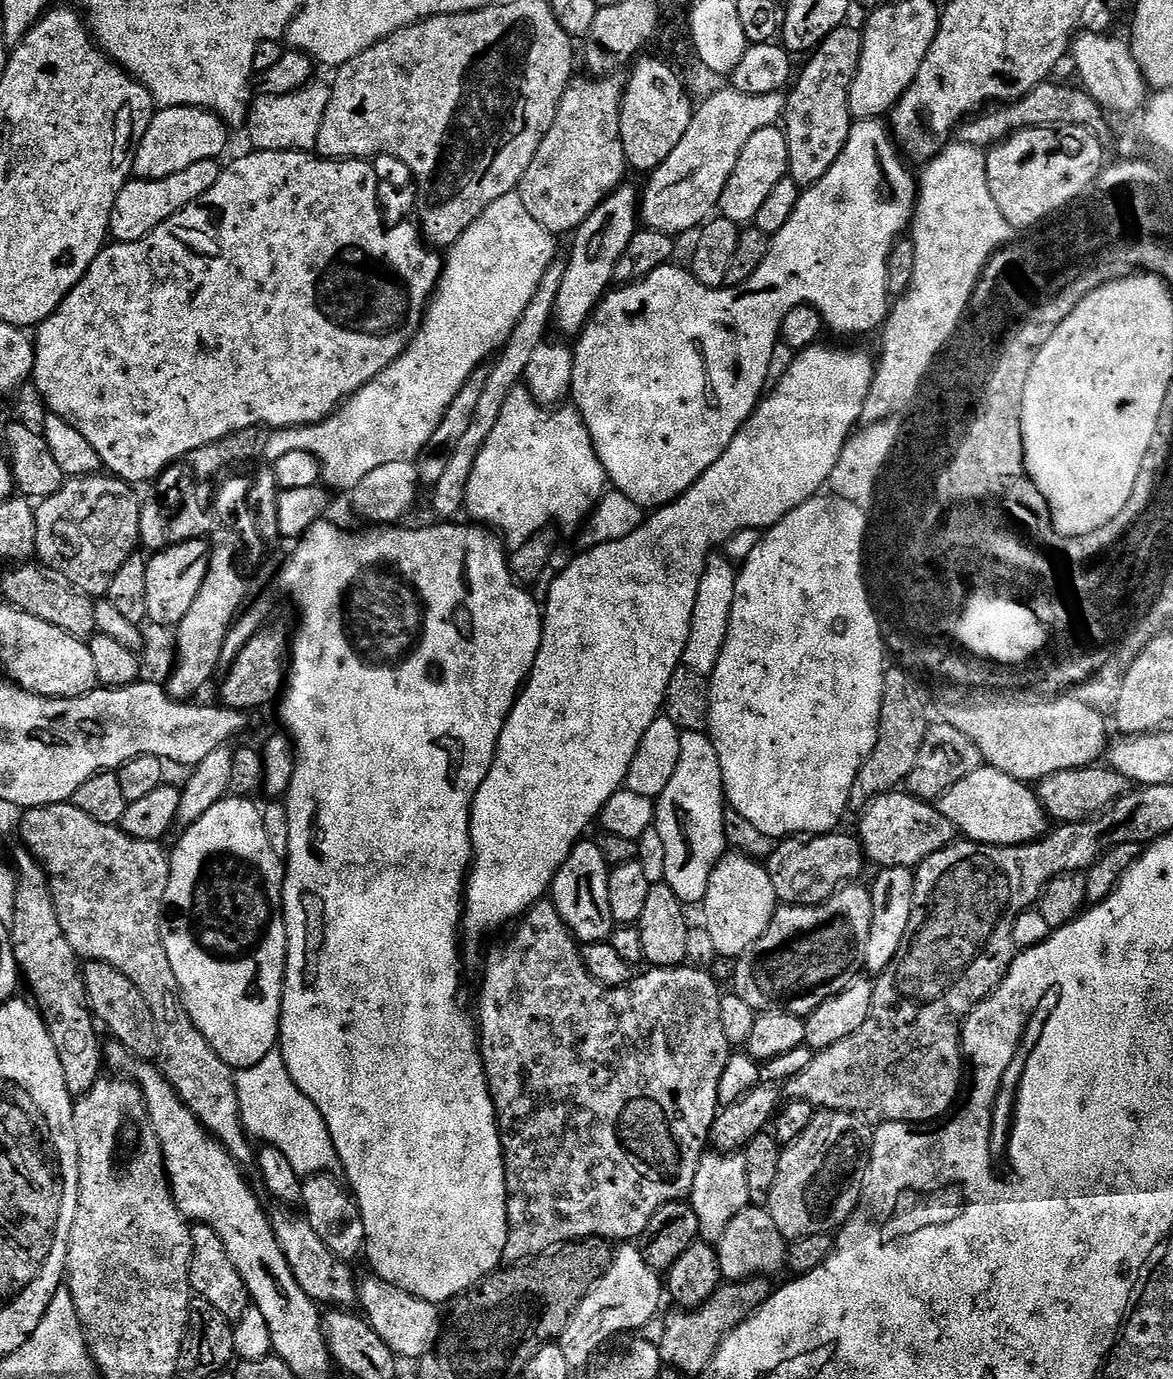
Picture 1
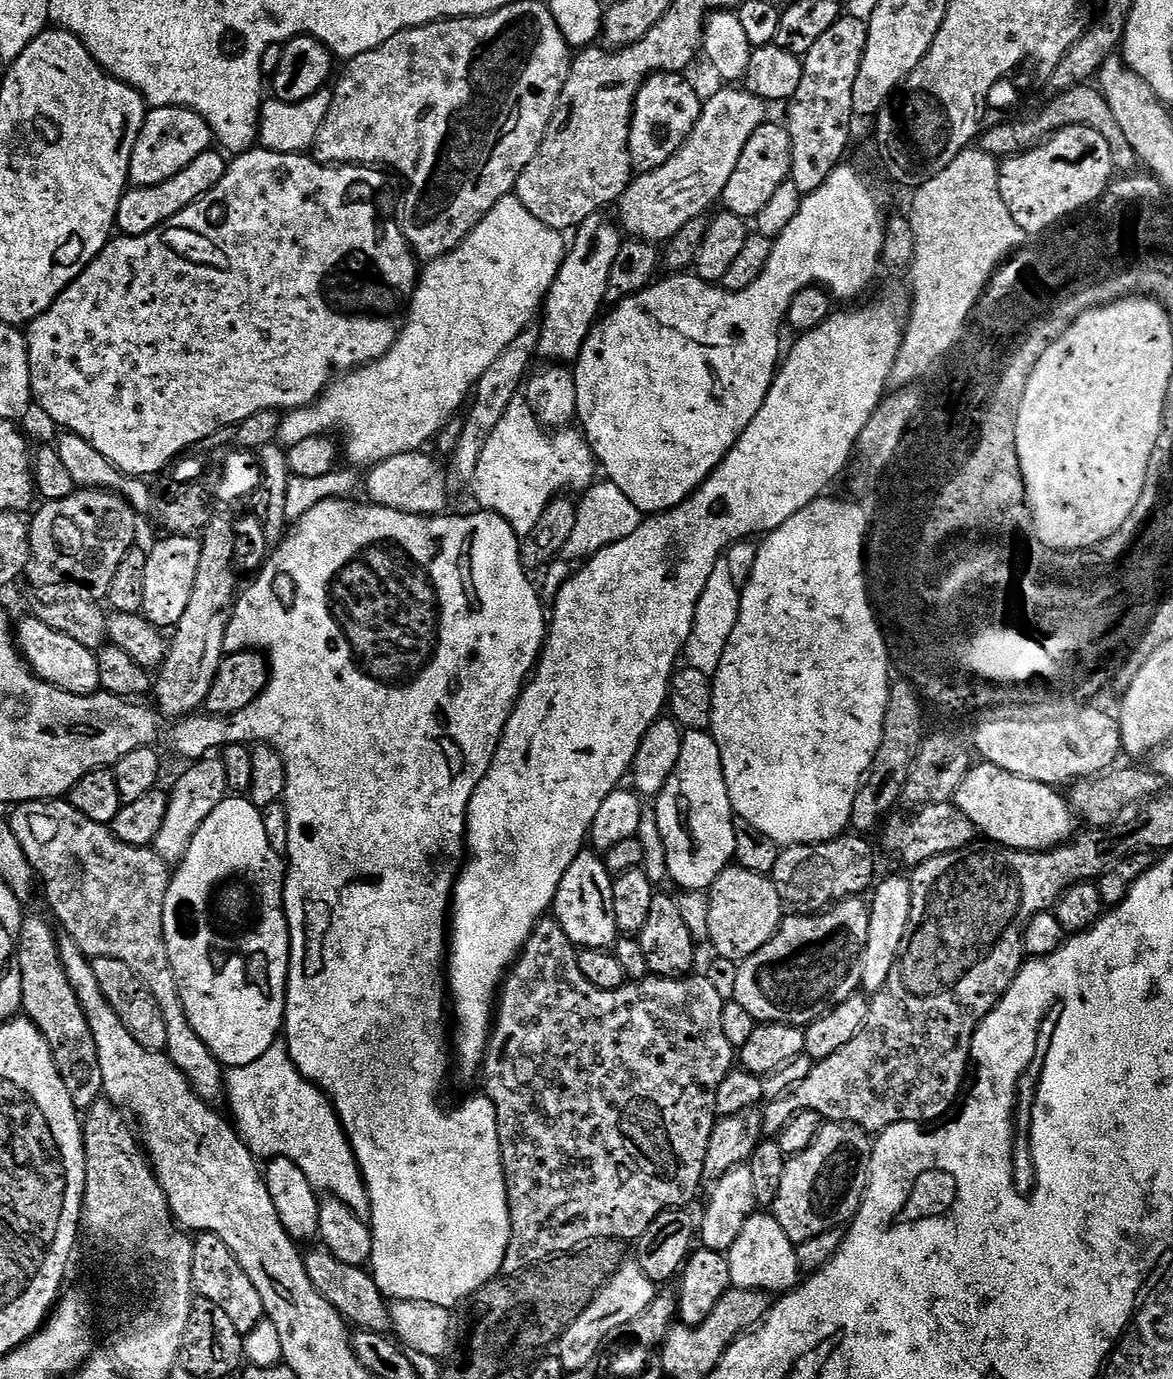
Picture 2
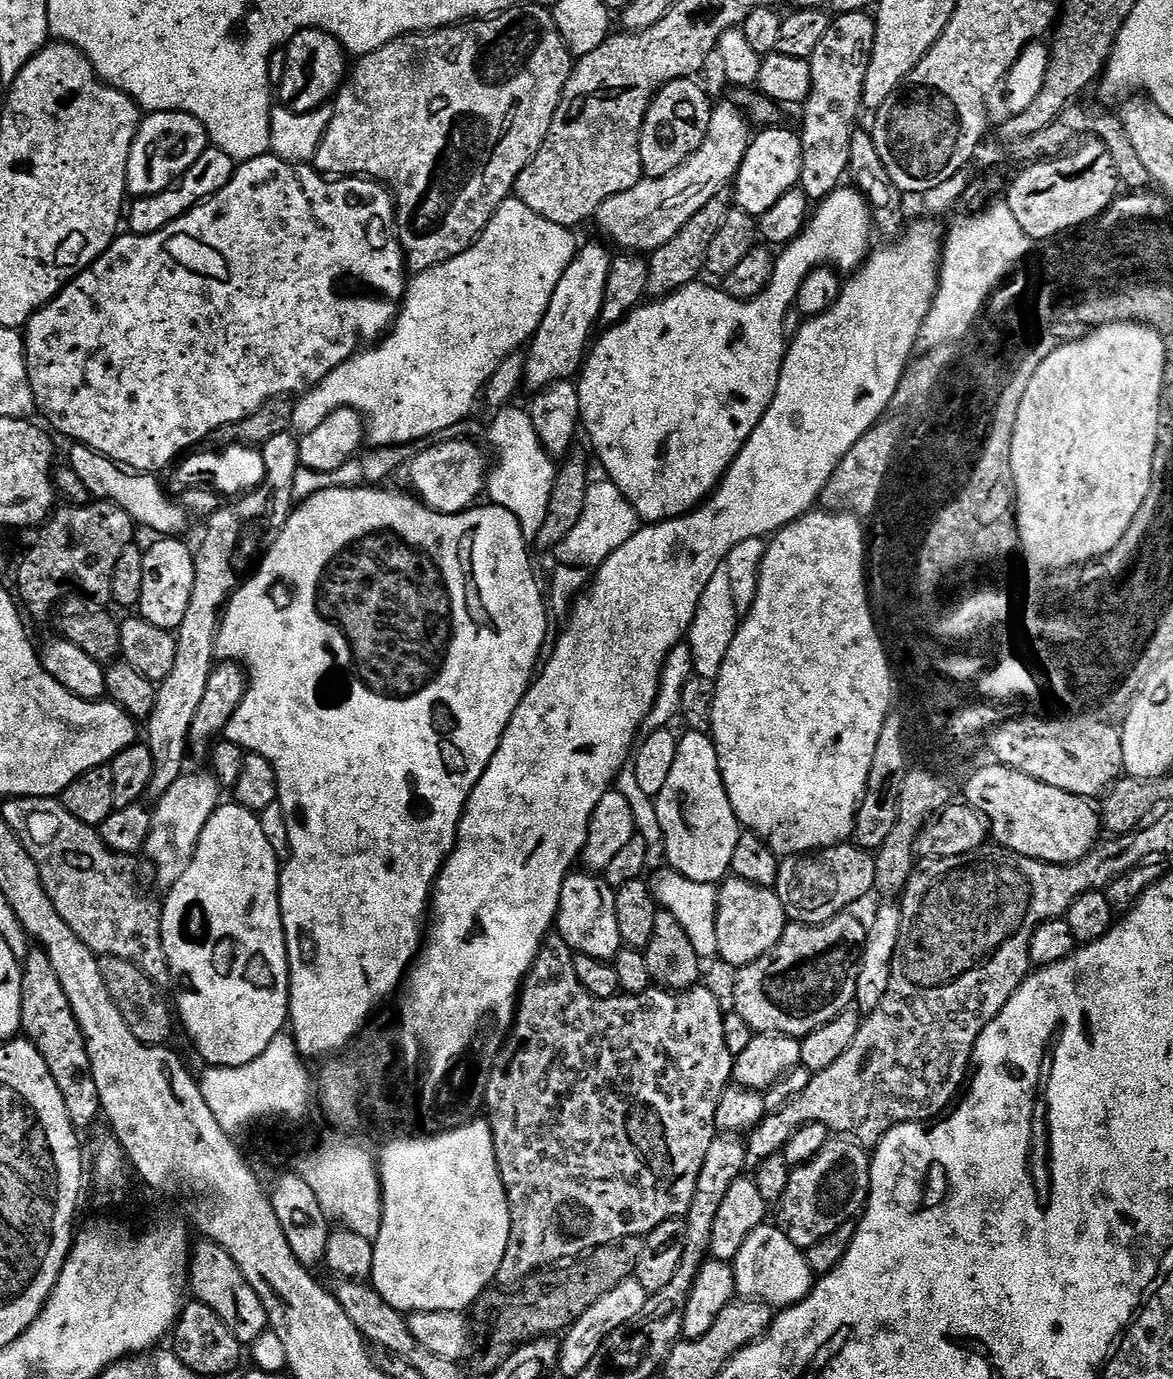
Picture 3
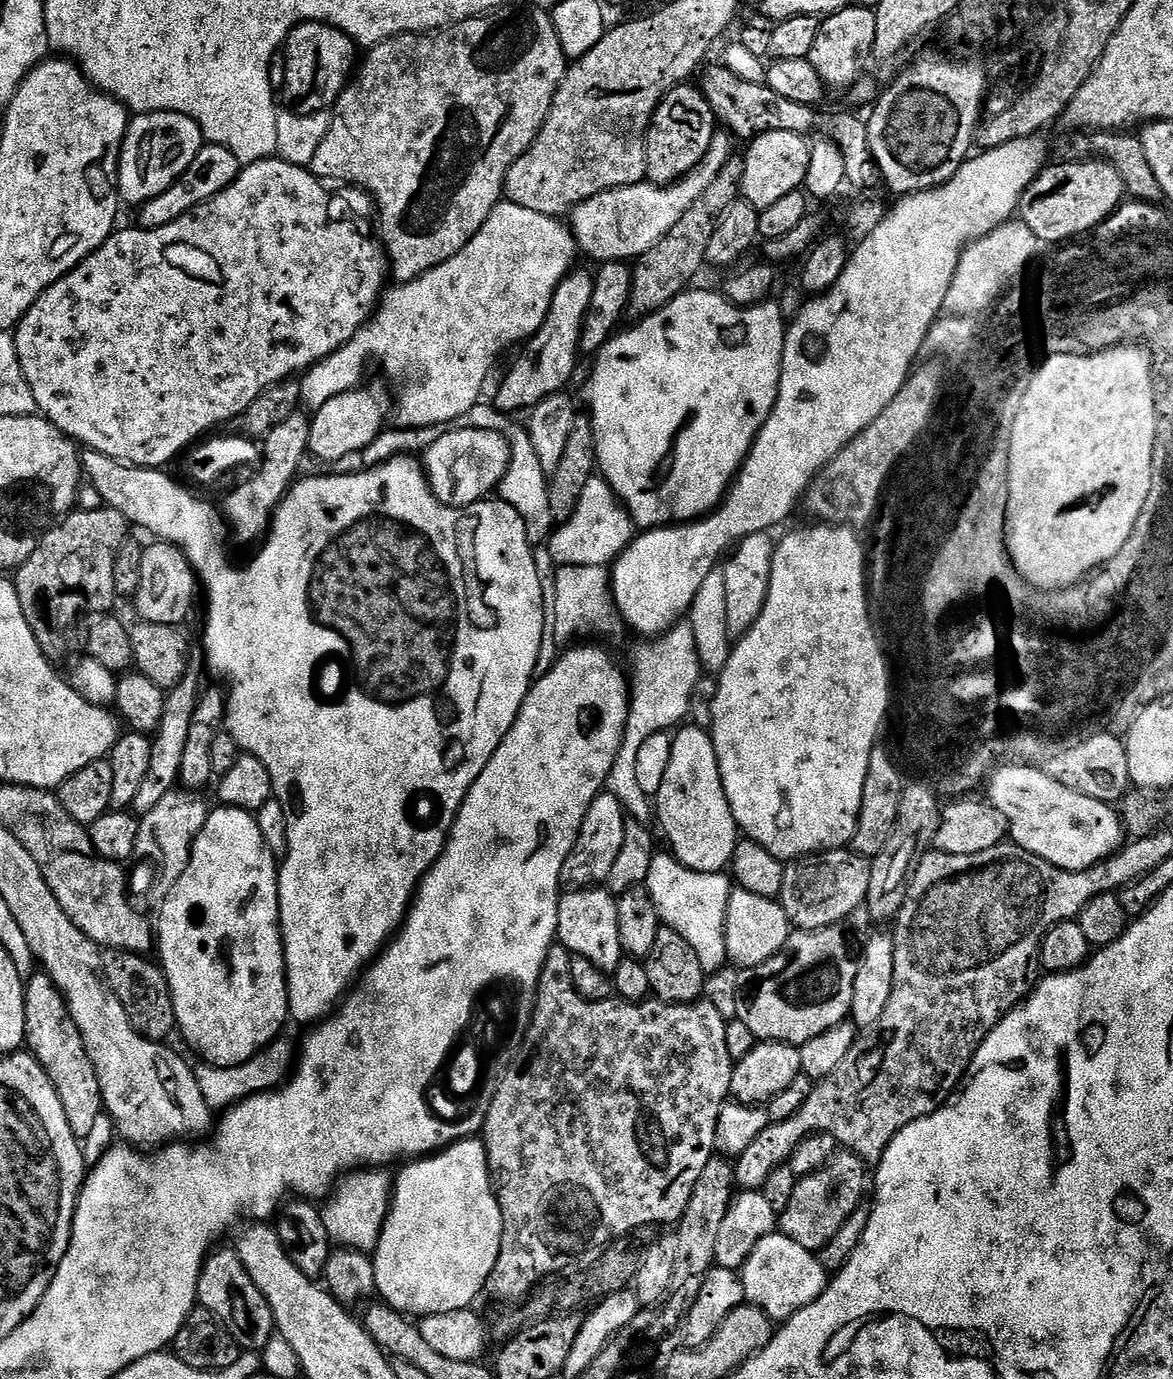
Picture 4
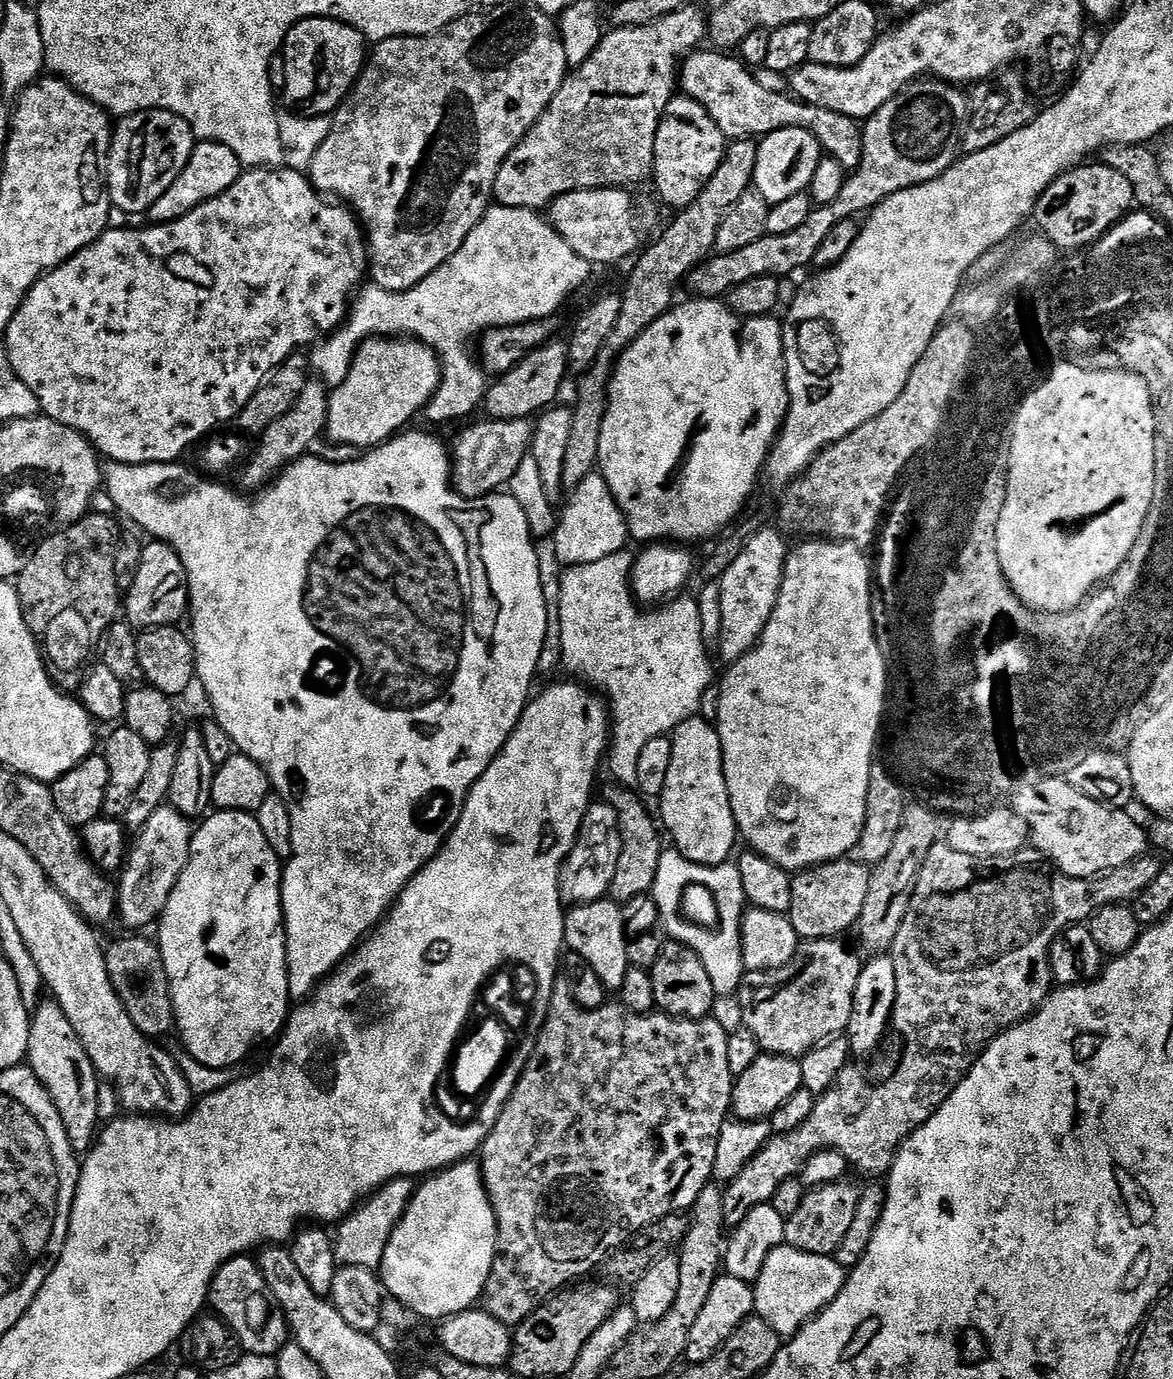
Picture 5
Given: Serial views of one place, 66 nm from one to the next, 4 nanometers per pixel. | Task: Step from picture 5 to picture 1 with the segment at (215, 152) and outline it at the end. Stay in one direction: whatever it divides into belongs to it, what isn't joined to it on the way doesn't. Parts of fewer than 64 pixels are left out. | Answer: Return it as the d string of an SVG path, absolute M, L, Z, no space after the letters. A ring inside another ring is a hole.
M216 160L194 162L194 166L186 166L186 170L178 170L178 174L170 174L161 180L129 179L122 186L118 198L114 202L114 210L110 214L108 227L113 241L125 244L138 242L146 238L146 234L153 232L162 222L166 222L174 214L178 214L190 202L202 198L214 182L218 182L222 168Z

